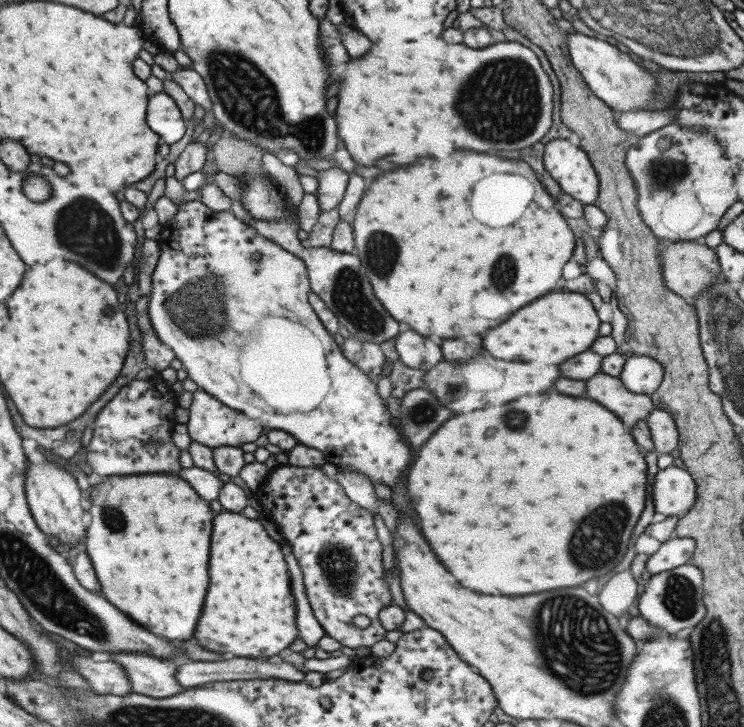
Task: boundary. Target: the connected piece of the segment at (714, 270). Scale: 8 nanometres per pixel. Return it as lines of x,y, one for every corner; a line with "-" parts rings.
667,242
660,248
660,263
663,265
664,283
692,305
698,294
708,290
712,284
723,278
716,251
704,244
688,242

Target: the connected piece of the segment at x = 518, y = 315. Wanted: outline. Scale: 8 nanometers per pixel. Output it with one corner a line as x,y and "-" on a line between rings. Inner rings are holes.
554,292
534,300
532,304
514,312
504,324
496,326
484,338
484,348
508,362
544,362
562,364
564,360
590,351
600,337
600,318
592,301
578,292

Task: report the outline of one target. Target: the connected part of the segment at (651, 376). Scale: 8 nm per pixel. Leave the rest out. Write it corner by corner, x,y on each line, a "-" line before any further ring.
633,354
624,362
618,377
630,392
652,395
662,384
663,366
649,356

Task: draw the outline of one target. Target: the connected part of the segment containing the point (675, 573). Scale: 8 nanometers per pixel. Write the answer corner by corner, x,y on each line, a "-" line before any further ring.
686,563
678,566
678,568
654,574
642,585
646,589
640,594
638,600
640,614
658,629
666,630
670,634
676,634
684,628
694,628
706,616
706,605
703,601
702,570
694,564

